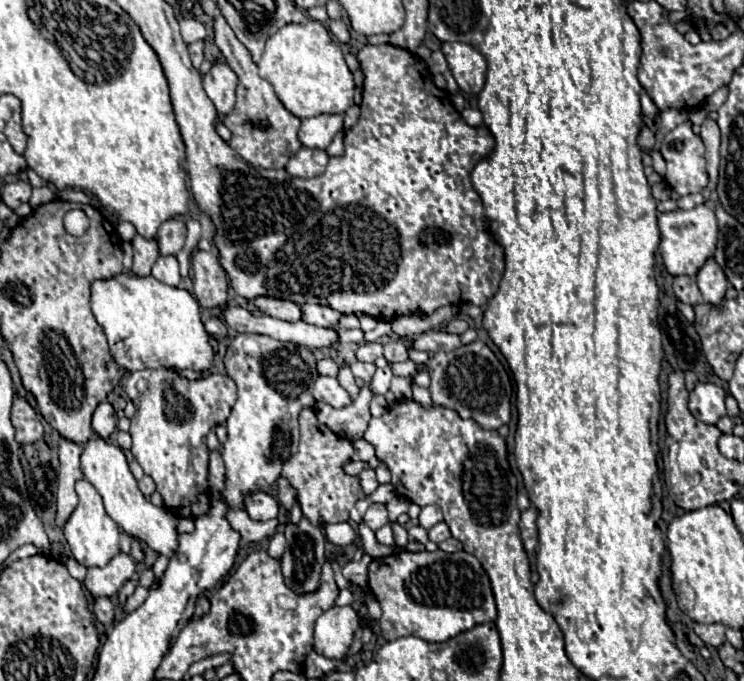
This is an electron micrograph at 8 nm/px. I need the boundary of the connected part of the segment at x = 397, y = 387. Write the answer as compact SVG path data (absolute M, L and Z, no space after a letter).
M394 376L390 390L394 393L396 400L400 401L403 399L411 399L412 398L412 389L411 385L414 377L401 377Z

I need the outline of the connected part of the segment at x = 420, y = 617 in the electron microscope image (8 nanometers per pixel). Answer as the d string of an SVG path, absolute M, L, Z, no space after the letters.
M399 552L375 558L369 564L369 590L383 614L379 628L385 640L417 636L427 642L445 642L459 632L497 618L491 582L481 562L469 552Z

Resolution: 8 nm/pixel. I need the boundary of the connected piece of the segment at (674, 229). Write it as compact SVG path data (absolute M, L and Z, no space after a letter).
M697 206L693 210L675 210L659 214L659 230L661 230L661 244L659 252L663 256L665 268L671 276L697 276L701 264L709 260L715 252L717 244L717 218L709 206Z

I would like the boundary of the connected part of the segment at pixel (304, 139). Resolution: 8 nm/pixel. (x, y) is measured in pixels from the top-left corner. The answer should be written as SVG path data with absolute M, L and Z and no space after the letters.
M323 114L307 118L299 128L299 142L305 148L327 148L333 136L343 128L343 114Z

